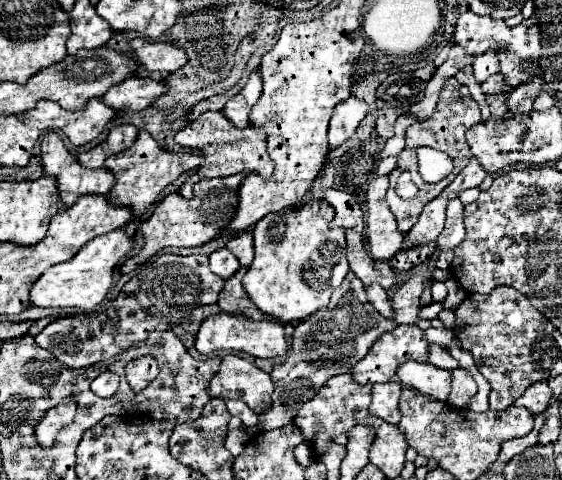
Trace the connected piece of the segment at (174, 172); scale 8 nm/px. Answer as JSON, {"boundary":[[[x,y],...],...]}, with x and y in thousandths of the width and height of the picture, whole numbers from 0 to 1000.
{"boundary":[[[249,269],[246,290],[235,306],[228,306],[221,319],[192,327],[192,335],[185,340],[185,348],[199,352],[199,360],[206,369],[206,385],[196,398],[192,415],[199,427],[235,431],[238,452],[246,452],[278,419],[278,410],[292,398],[292,390],[299,381],[306,381],[320,360],[327,360],[335,352],[352,352],[356,340],[359,340],[359,331],[349,319],[302,319],[302,315],[288,310],[263,273]]]}

